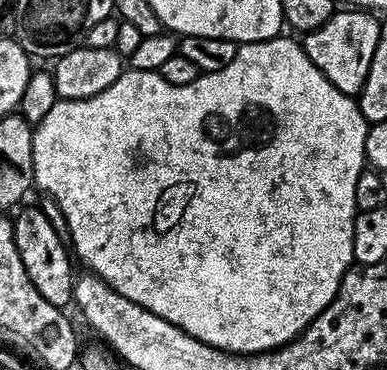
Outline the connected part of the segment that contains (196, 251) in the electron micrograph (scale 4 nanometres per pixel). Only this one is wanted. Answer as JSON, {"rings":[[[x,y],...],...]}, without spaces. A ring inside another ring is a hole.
{"rings":[[[279,34],[272,40],[238,44],[236,58],[232,58],[224,70],[203,72],[188,86],[172,86],[172,82],[164,82],[158,72],[126,70],[108,90],[100,90],[100,94],[92,98],[58,99],[33,129],[34,182],[37,191],[47,192],[62,211],[73,255],[77,259],[79,256],[89,271],[124,294],[124,298],[144,306],[144,310],[152,310],[152,314],[180,326],[188,334],[204,338],[208,346],[239,354],[273,352],[276,347],[295,340],[327,308],[344,274],[355,263],[352,234],[356,178],[360,178],[368,164],[368,133],[370,124],[358,109],[357,99],[336,90],[336,86],[316,70],[312,58],[308,58],[297,39],[289,40],[286,34]],[[217,312],[250,312],[246,336],[230,328],[214,328]]]}

